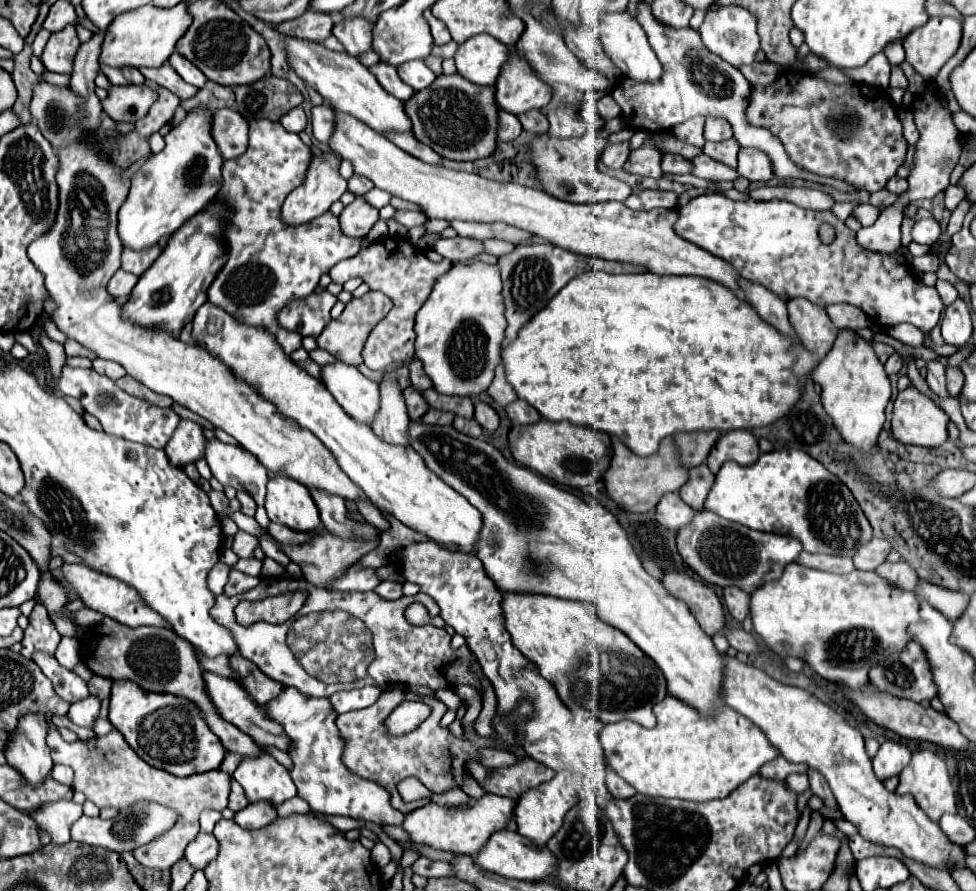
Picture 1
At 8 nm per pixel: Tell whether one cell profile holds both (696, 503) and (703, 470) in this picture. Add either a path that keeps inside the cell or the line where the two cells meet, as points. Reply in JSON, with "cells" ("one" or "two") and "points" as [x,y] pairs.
{"cells":"one","points":[[701,494],[707,483]]}

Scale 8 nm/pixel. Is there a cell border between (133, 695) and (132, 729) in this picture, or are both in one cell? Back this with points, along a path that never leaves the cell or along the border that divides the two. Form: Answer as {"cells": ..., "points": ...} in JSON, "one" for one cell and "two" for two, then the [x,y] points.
{"cells":"one","points":[[135,712]]}

